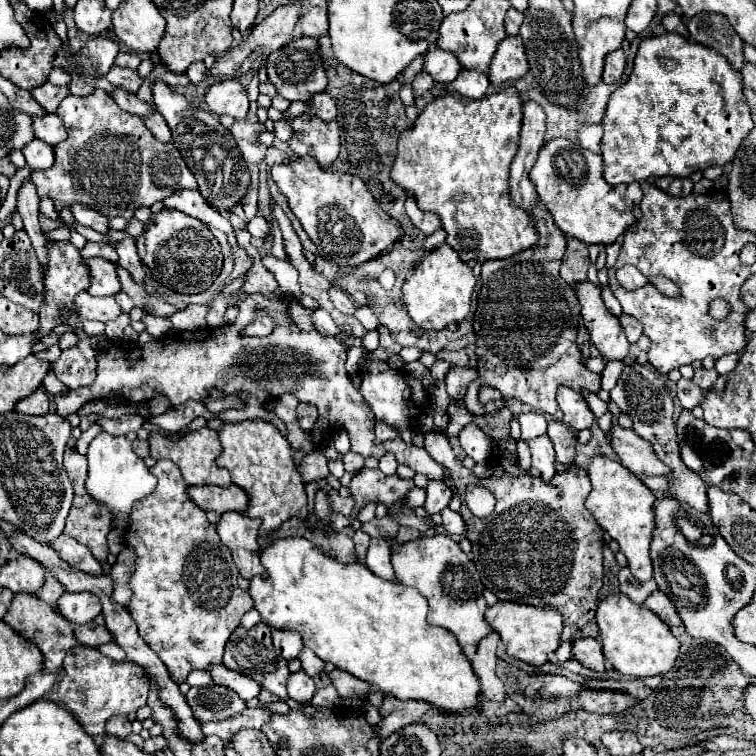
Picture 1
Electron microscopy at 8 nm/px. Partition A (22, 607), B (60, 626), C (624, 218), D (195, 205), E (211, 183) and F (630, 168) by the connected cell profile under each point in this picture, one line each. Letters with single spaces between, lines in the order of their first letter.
A B
C
D
E
F

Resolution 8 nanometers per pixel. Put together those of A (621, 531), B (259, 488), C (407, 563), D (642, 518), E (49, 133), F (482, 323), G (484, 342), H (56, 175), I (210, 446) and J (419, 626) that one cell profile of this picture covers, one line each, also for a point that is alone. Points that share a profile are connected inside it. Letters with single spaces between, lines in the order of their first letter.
A D
B
C
E
F G
H
I
J

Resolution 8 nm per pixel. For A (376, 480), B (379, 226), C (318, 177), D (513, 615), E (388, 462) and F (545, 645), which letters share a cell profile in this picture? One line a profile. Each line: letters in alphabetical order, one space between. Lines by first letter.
A
B C
D F
E

